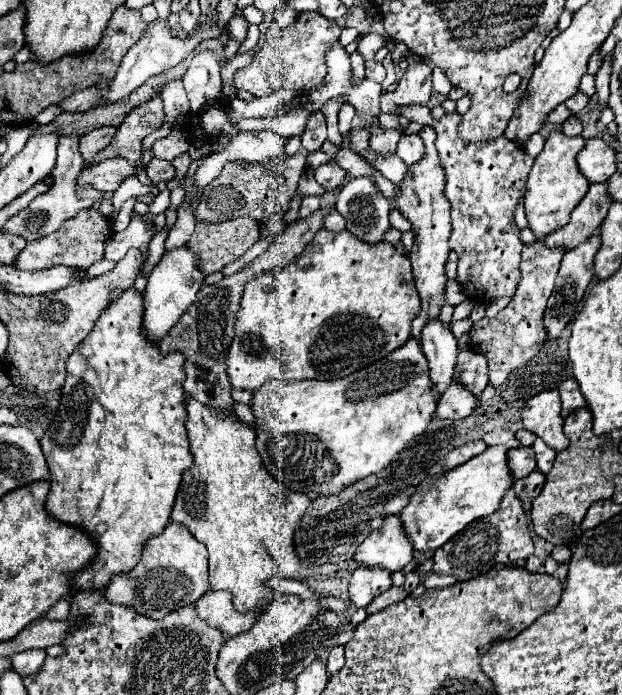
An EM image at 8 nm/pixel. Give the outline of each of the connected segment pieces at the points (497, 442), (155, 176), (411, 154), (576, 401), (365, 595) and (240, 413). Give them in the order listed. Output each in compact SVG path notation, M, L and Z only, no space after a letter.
M502 428L484 434L482 440L484 440L488 446L506 446L506 448L518 448L518 446L520 446L520 442L516 440L516 436L514 436L510 430L502 430Z
M152 160L148 166L148 178L154 182L154 184L160 184L160 182L168 182L172 176L174 176L174 168L170 162L166 160Z
M410 134L410 136L402 136L396 148L396 156L400 156L400 160L404 160L408 166L412 166L414 162L418 162L422 158L422 140L418 134Z
M576 380L562 382L558 390L560 390L560 396L562 396L562 418L566 418L572 410L586 406L586 400L580 394L580 388L578 388Z
M360 566L354 570L348 582L348 600L356 608L366 608L372 602L372 598L382 594L390 586L392 586L390 572L382 572L382 570L370 572L368 568Z
M234 404L234 412L236 412L236 416L240 418L242 424L250 424L250 428L254 428L254 414L252 414L250 406L246 406L246 404Z

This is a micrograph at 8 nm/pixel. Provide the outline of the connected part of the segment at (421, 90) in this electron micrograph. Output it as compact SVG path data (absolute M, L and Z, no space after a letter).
M418 58L408 64L398 88L382 94L382 112L394 112L396 106L404 104L426 104L432 92L432 66Z

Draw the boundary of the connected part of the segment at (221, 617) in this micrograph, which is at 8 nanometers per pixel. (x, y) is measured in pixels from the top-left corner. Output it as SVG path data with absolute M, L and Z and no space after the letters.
M208 590L194 602L194 608L198 616L210 624L212 628L218 628L226 638L234 638L242 632L246 632L258 616L254 612L242 614L232 606L232 596L230 592L222 590Z

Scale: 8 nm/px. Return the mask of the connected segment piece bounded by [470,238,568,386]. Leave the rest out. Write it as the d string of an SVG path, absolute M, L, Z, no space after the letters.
M538 238L534 244L526 244L522 250L522 282L512 296L510 304L500 310L494 318L482 318L474 322L470 336L472 336L472 350L482 352L488 358L488 372L490 372L490 384L500 386L506 382L508 374L516 370L518 366L524 366L544 344L546 330L542 326L542 312L546 308L546 300L554 288L556 272L560 266L562 256L568 252L568 248L548 246L542 238Z

